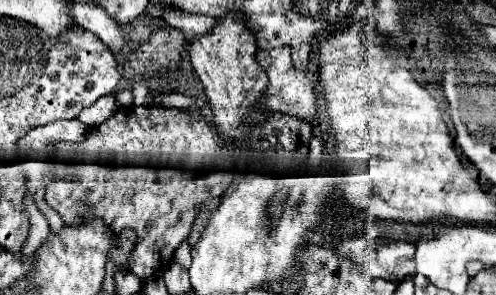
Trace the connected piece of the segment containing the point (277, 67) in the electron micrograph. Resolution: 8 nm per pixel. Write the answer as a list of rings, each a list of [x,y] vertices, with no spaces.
[[[280,46],[280,48],[272,48],[272,50],[258,50],[256,58],[258,58],[260,66],[268,74],[268,88],[262,94],[260,104],[262,104],[262,108],[274,110],[274,112],[282,112],[282,114],[292,114],[296,118],[302,118],[306,122],[312,122],[316,118],[316,112],[318,112],[314,82],[308,78],[306,72],[298,70],[292,64],[290,54],[292,54],[290,52],[290,46]]]

